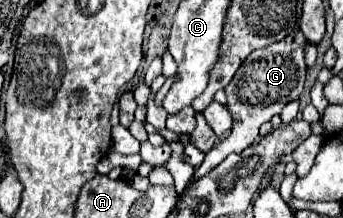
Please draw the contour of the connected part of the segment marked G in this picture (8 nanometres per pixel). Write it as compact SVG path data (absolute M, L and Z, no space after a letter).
M285 38L277 44L269 44L265 48L253 50L245 58L245 64L241 64L241 68L237 70L237 76L233 76L233 80L225 88L227 108L233 116L233 128L211 152L207 152L195 176L205 176L209 168L221 164L229 154L233 152L241 154L247 146L251 146L259 136L259 126L263 122L269 122L275 114L279 114L287 102L297 100L301 96L305 74L307 74L307 66L303 60L303 42Z

